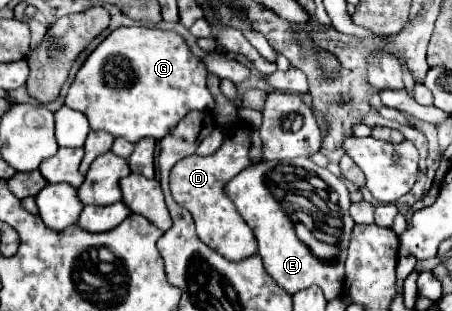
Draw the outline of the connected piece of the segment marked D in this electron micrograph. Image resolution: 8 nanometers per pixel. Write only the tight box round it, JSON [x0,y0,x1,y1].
[170,129,256,261]

